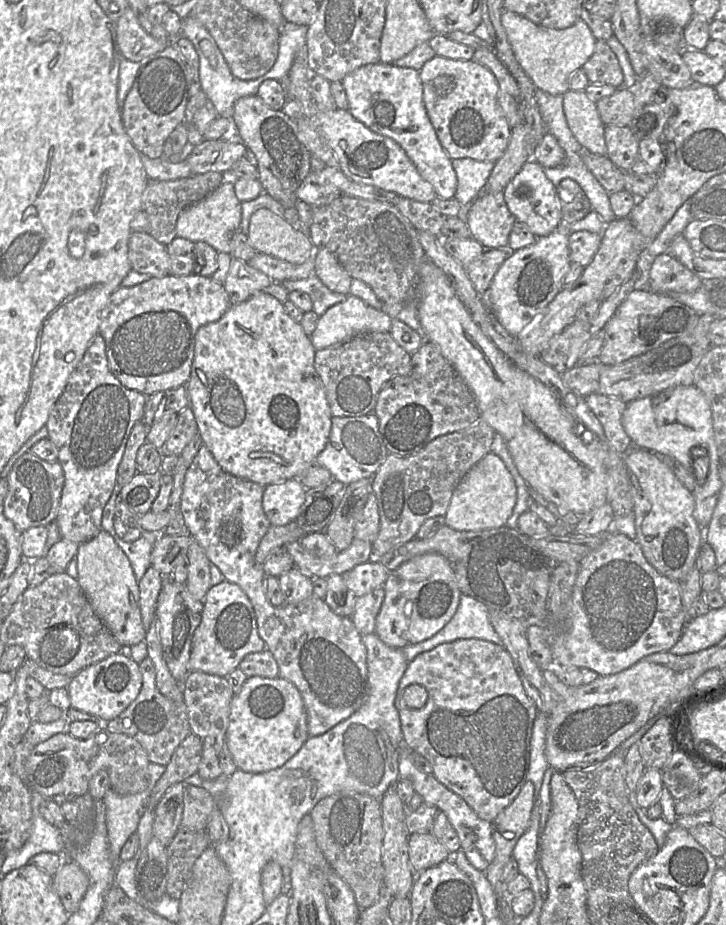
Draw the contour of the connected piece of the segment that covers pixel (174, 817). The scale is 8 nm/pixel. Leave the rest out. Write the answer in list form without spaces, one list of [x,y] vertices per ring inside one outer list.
[[[182,782],[171,786],[154,809],[153,836],[166,848],[180,829],[185,787]]]

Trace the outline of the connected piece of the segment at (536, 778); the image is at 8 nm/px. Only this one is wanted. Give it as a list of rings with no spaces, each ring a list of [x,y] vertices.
[[[538,712],[534,719],[530,741],[530,760],[527,780],[534,784],[534,803],[540,801],[540,790],[544,773],[549,764],[545,756],[547,714]]]

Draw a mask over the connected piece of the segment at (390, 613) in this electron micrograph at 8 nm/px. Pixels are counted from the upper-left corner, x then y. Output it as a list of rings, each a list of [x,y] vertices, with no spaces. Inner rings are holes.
[[[426,553],[404,562],[389,573],[383,587],[384,599],[374,632],[386,645],[397,649],[427,640],[441,630],[454,616],[462,594],[449,561],[437,553]]]

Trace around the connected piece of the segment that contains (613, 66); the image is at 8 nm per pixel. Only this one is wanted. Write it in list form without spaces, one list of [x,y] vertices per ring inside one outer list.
[[[596,40],[592,55],[582,68],[590,84],[621,88],[623,73],[617,57],[604,40]]]

